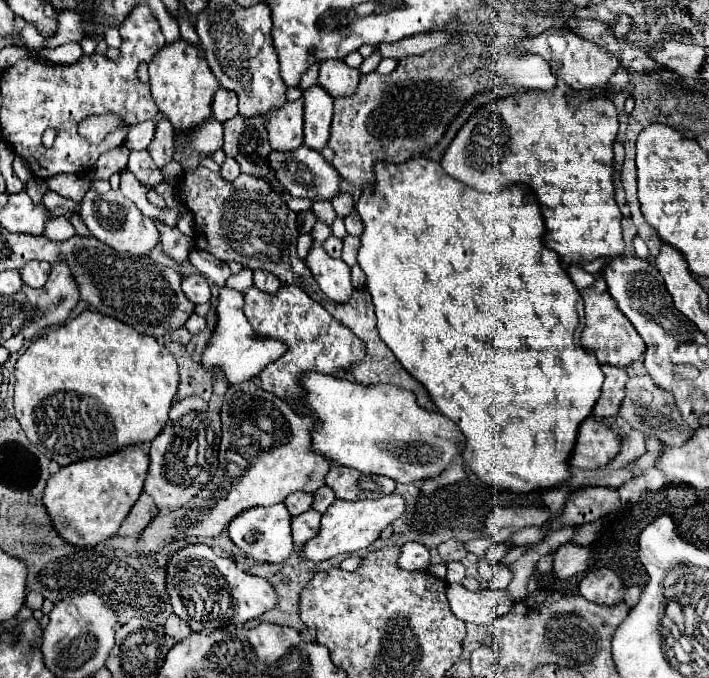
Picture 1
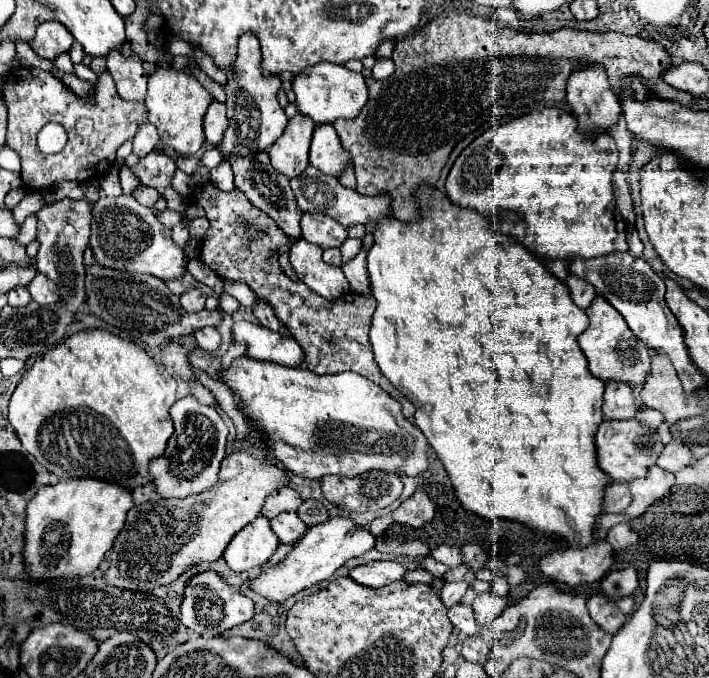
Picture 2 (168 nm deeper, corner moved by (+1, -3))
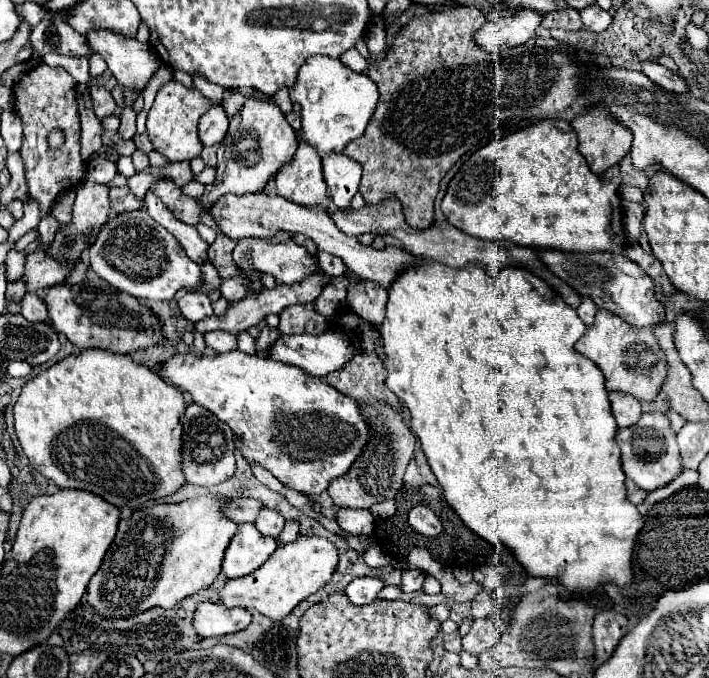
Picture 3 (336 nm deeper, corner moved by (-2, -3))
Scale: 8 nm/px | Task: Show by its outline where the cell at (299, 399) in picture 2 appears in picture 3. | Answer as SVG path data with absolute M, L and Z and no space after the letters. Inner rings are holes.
M239 349L229 351L229 353L221 353L221 355L209 355L209 357L207 357L207 355L195 357L193 353L175 353L173 357L169 357L167 361L163 361L163 363L159 365L157 375L159 375L163 381L167 381L169 385L177 387L183 395L189 395L193 403L197 403L197 405L201 405L201 407L209 409L209 411L211 411L211 413L213 413L219 421L227 423L227 425L233 429L233 433L241 439L239 453L243 455L243 459L247 461L247 465L257 463L257 465L265 467L265 469L267 469L273 477L277 477L277 479L279 479L279 481L281 481L287 489L299 491L299 493L303 493L303 495L319 495L321 491L325 491L331 479L341 477L343 473L347 473L347 471L349 471L349 465L355 461L357 453L361 453L361 449L363 449L365 441L369 441L369 425L363 421L363 415L359 413L355 399L351 399L351 397L345 397L345 395L337 393L337 391L335 391L335 389L333 389L333 387L331 387L325 379L321 379L321 377L313 377L313 375L307 375L303 369L297 369L297 367L293 367L293 365L285 365L285 363L275 361L275 359L271 359L271 357L247 355L247 353L239 351Z

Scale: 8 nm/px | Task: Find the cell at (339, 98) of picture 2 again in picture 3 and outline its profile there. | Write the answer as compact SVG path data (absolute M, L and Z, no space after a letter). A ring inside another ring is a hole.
M309 57L301 67L291 99L301 105L301 141L315 147L317 153L325 157L329 153L341 153L347 143L365 133L379 93L369 77L351 71L339 59Z

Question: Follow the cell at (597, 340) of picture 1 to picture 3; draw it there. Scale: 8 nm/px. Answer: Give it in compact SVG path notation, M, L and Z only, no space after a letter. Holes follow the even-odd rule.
M605 309L595 313L593 327L587 329L587 333L577 341L575 349L603 371L607 391L621 391L637 397L639 401L655 401L667 377L665 353L661 351L653 329L633 329Z

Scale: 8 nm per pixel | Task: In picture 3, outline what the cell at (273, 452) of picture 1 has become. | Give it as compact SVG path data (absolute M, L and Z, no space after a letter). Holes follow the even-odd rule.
M197 497L181 503L151 503L145 509L133 511L129 519L119 523L117 535L107 549L105 561L99 571L91 577L85 601L101 619L127 619L149 611L151 607L173 609L179 601L199 593L213 585L217 575L221 573L221 557L237 531L237 523L225 519L221 515L221 503L225 505L227 497Z

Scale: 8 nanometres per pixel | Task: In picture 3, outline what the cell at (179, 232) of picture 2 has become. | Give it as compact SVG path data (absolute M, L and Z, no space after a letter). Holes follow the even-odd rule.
M247 97L245 107L231 119L227 137L217 149L217 179L205 187L207 193L201 197L203 207L213 205L225 193L245 195L263 191L279 169L293 161L297 145L295 131L289 129L289 123L275 103Z

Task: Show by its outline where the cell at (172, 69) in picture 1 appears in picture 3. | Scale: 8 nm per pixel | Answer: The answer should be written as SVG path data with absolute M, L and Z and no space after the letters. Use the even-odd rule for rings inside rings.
M175 81L163 85L147 117L147 135L153 143L153 149L161 153L167 161L191 161L199 157L203 145L197 137L197 121L209 107L211 101L205 99L197 89L187 89Z

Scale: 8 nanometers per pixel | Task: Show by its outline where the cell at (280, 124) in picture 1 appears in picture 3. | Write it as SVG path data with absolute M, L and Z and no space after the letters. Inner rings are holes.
M301 141L293 165L285 165L285 169L277 173L275 185L281 197L297 205L323 207L327 213L337 211L331 197L327 195L327 185L321 171L321 157L317 157L317 153L309 149L309 145L301 145Z

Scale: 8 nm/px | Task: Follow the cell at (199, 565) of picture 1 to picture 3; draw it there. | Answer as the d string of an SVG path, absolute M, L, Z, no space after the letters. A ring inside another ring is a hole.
M203 603L195 615L195 629L201 637L219 637L243 631L251 623L245 609L225 609L221 603Z

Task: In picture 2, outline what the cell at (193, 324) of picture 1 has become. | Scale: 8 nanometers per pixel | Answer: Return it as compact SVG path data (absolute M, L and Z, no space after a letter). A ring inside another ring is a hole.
M216 327L198 329L198 333L194 333L194 335L196 335L196 341L198 341L198 345L200 345L202 349L212 351L212 349L216 349L216 347L220 345L220 333L216 331Z

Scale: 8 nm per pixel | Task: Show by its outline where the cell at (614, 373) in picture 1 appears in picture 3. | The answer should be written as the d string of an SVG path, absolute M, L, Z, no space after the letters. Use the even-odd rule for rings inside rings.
M609 393L613 417L621 429L631 427L641 417L641 403L635 397L629 397L625 393Z

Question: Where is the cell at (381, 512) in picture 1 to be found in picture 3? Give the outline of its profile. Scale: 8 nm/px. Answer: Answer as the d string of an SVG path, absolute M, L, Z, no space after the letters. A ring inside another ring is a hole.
M297 537L297 541L287 543L283 547L277 547L273 557L269 557L269 561L265 561L265 565L261 565L261 569L257 569L257 573L251 573L249 577L227 581L225 587L219 591L219 595L221 595L219 603L223 603L229 609L231 607L257 609L261 615L279 621L279 619L287 617L303 599L317 593L331 579L335 565L337 565L337 551L335 551L335 545L331 541L327 541L323 537Z

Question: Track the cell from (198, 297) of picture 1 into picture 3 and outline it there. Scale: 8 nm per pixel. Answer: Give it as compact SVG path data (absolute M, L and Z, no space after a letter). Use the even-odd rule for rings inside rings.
M187 293L185 297L179 299L179 309L181 309L183 317L189 319L191 323L197 323L197 321L213 315L207 293Z

